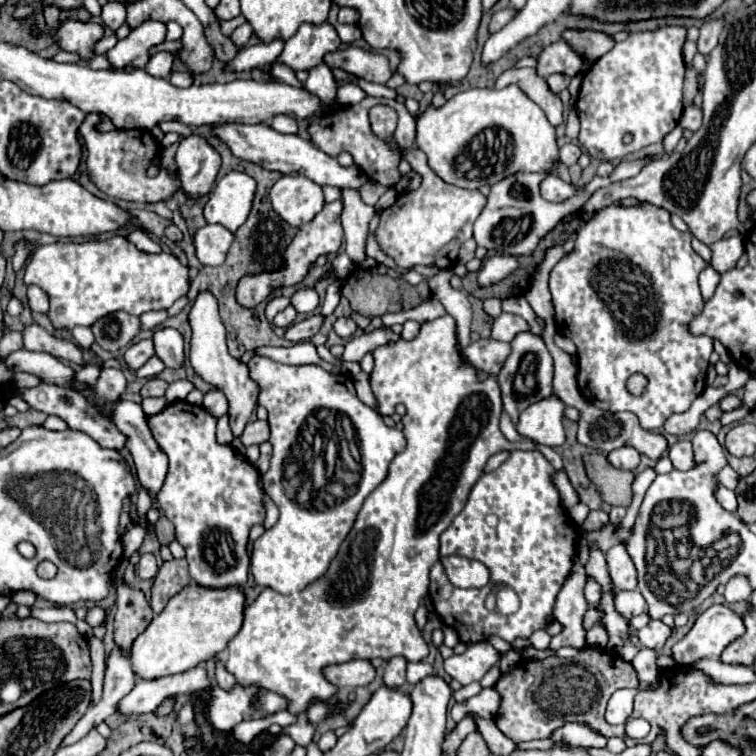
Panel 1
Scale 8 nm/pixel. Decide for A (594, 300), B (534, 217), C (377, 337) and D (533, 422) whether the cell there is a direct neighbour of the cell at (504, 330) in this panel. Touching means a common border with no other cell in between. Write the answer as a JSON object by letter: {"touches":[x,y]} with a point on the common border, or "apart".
{"A":"apart","B":"apart","C":"apart","D":"apart"}

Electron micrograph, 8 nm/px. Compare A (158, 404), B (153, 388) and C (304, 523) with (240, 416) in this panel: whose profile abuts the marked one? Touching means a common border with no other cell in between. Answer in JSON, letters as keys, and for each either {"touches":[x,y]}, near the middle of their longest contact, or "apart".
{"A":"apart","B":"apart","C":{"touches":[254,381]}}

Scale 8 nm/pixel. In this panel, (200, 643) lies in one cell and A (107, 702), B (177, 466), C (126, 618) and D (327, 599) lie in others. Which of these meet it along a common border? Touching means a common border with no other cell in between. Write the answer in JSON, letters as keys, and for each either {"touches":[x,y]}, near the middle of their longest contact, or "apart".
{"A":{"touches":[131,665]},"B":{"touches":[215,588]},"C":{"touches":[141,632]},"D":{"touches":[237,631]}}

